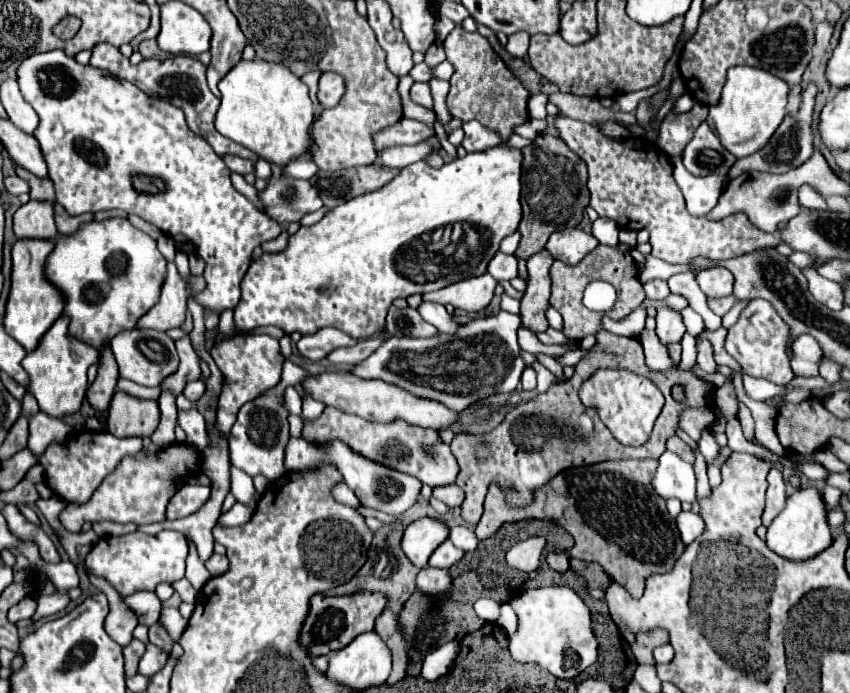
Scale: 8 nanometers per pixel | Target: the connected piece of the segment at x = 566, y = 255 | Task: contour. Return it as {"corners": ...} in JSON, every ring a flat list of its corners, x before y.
{"corners":[[570,228,554,232,546,244,546,250,554,260,560,260,568,266,576,266,588,252,592,252,600,242,580,228]]}

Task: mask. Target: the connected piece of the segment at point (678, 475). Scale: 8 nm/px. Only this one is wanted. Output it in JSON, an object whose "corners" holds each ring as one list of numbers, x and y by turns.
{"corners":[[672,452,660,456,660,466,654,478,654,488,662,498,678,498,682,502,694,502,696,498,696,472,694,466,684,462]]}

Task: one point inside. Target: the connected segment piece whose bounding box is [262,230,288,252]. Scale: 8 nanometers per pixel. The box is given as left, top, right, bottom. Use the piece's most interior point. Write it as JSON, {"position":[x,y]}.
{"position":[277,244]}

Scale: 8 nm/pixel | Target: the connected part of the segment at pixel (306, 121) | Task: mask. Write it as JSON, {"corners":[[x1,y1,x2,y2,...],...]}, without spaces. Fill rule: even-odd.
{"corners":[[260,58,240,60,220,82,218,90,222,94,222,102,216,114,216,128,222,136,250,148,260,158,268,162,278,162,278,166,286,166,290,160,306,154,306,146,310,146,310,126,312,126,312,100,308,96,308,86,290,72,288,66,280,62,266,62]]}

